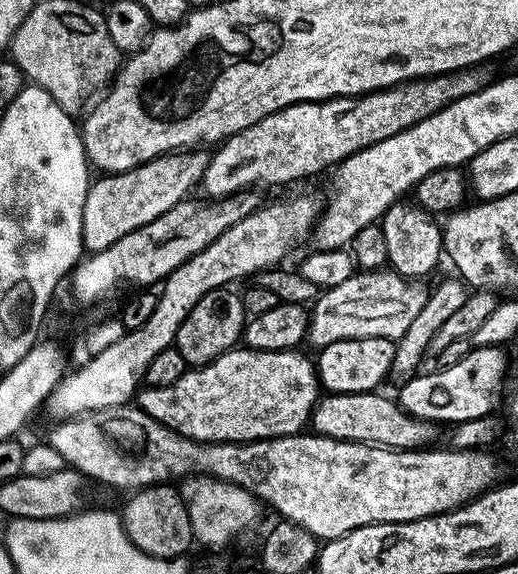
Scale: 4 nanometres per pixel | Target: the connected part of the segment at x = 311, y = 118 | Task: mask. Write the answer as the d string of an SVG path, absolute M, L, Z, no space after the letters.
M478 67L460 69L454 73L406 81L376 92L361 93L358 97L334 97L330 101L305 101L284 107L221 142L213 150L200 189L206 192L203 194L207 198L221 199L241 193L243 189L286 185L289 181L314 177L326 168L337 166L339 161L356 151L391 138L422 122L448 103L482 89L488 77L481 71Z

